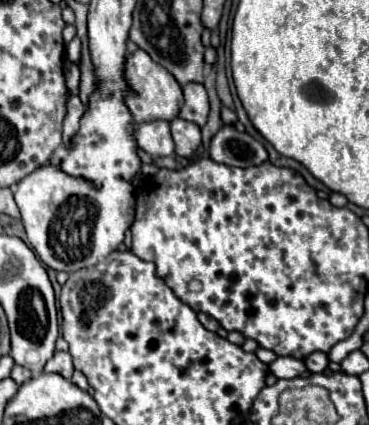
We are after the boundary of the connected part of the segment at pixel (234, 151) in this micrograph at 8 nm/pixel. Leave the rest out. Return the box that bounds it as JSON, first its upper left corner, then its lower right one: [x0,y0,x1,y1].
[209,125,267,167]

